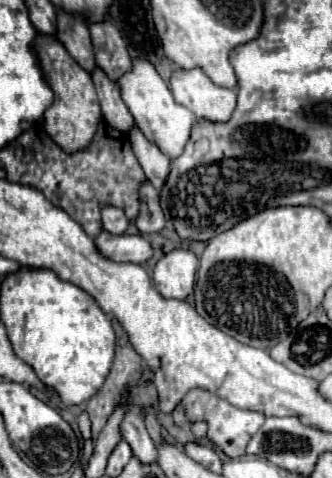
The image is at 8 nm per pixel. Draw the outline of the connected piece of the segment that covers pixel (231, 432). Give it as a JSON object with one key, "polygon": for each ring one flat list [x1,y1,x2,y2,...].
{"polygon":[[194,389,184,401,182,405,186,407,188,419,196,421,196,419,204,419,208,423,208,439,218,445,228,457,240,457,246,453,246,445,250,441,250,437,262,427,262,421,266,419,262,413,254,413,254,411,244,411,238,409,234,405,230,405,228,401,220,399,218,395,204,391,204,389]]}

